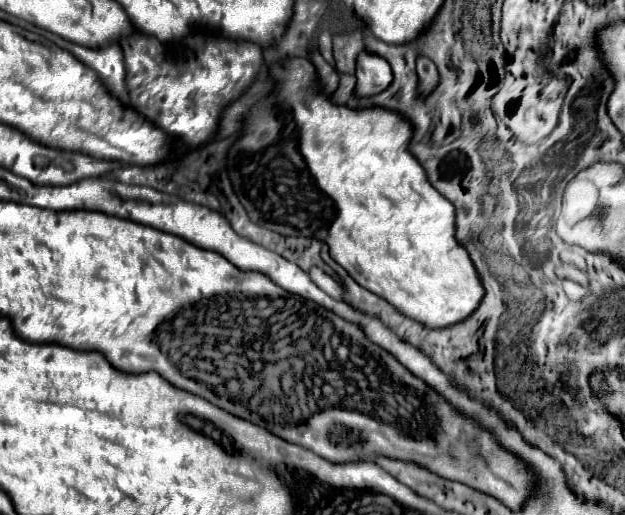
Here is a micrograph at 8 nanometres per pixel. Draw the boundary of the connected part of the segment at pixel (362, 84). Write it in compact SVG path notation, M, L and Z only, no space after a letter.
M361 52L355 60L355 76L357 76L357 94L365 96L387 88L391 84L393 72L387 60L383 60L381 56Z

